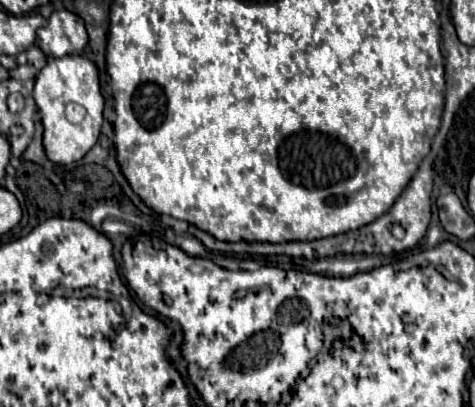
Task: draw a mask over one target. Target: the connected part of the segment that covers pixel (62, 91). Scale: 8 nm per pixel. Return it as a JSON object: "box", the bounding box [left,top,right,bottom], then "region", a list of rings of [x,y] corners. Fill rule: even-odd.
{"box":[33,55,103,165],"region":[[[67,55],[59,59],[51,57],[37,75],[33,97],[39,107],[43,127],[45,127],[43,145],[49,159],[61,165],[79,161],[97,143],[97,137],[101,133],[101,123],[103,123],[103,95],[99,89],[97,67],[83,55]],[[67,103],[79,103],[87,109],[87,115],[81,123],[73,125],[65,119]]]}

